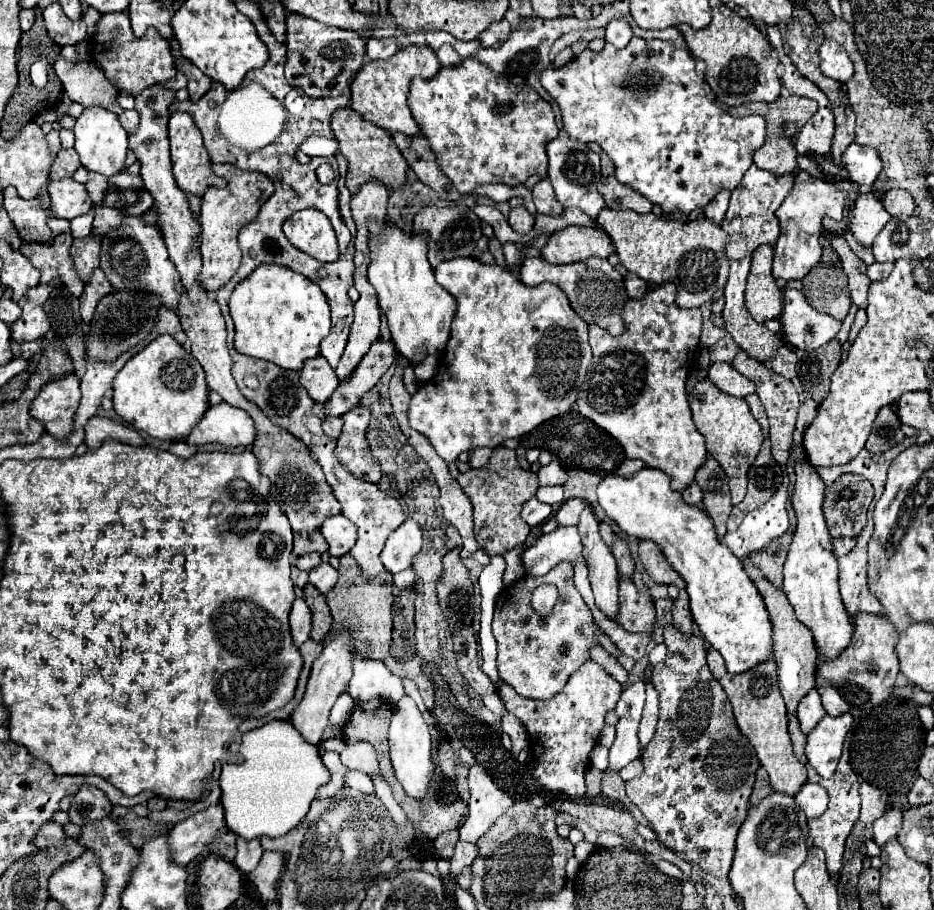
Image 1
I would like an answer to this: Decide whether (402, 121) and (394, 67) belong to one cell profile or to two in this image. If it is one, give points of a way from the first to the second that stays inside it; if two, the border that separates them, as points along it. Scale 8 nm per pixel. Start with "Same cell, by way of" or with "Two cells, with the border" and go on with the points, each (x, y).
Same cell, by way of (398, 94)

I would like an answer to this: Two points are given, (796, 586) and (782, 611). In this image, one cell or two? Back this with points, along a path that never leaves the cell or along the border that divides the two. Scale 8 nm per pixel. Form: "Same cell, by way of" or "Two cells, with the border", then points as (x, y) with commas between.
Two cells, with the border (783, 586), (788, 601), (790, 601), (794, 608), (796, 617), (806, 627), (809, 627), (813, 633), (815, 648), (818, 650), (818, 663)

